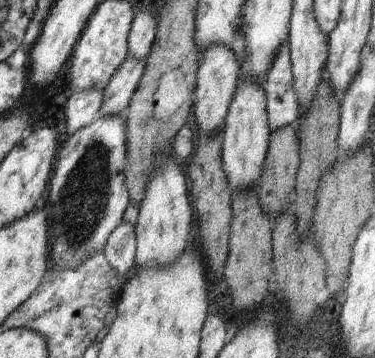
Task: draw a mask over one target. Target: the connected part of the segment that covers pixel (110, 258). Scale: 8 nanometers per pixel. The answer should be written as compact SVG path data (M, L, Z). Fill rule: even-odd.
M122 221L107 238L104 247L104 256L109 265L125 276L135 264L136 233L135 225Z

